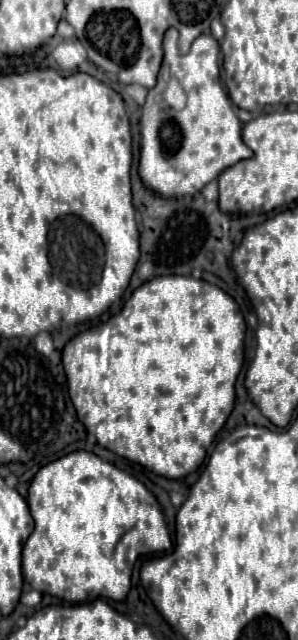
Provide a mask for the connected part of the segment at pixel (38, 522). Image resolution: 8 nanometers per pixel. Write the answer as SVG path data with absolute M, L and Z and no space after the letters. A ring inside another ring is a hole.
M87 451L71 453L39 469L29 487L29 509L35 519L35 531L23 545L23 577L43 593L43 589L69 603L85 603L91 599L123 601L131 589L135 561L141 555L171 551L171 535L163 519L163 511L153 497L129 473L101 461Z

